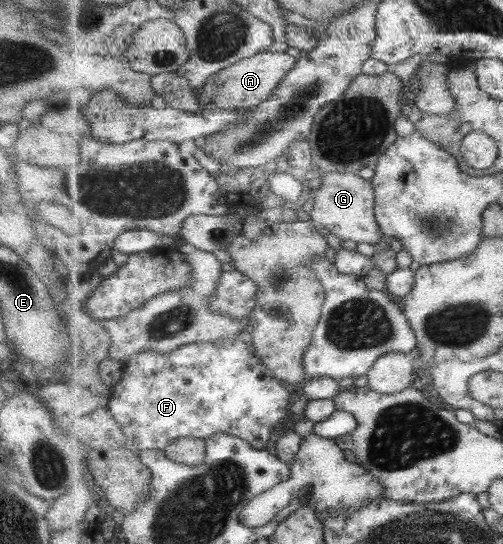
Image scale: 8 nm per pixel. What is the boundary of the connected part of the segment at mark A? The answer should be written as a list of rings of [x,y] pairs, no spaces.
[[[268,51],[258,53],[252,57],[246,57],[234,63],[230,67],[216,72],[208,78],[204,86],[204,92],[199,97],[202,108],[205,109],[228,109],[247,111],[249,108],[260,105],[266,101],[278,84],[284,79],[291,69],[298,63],[298,56],[288,55],[285,51]]]

